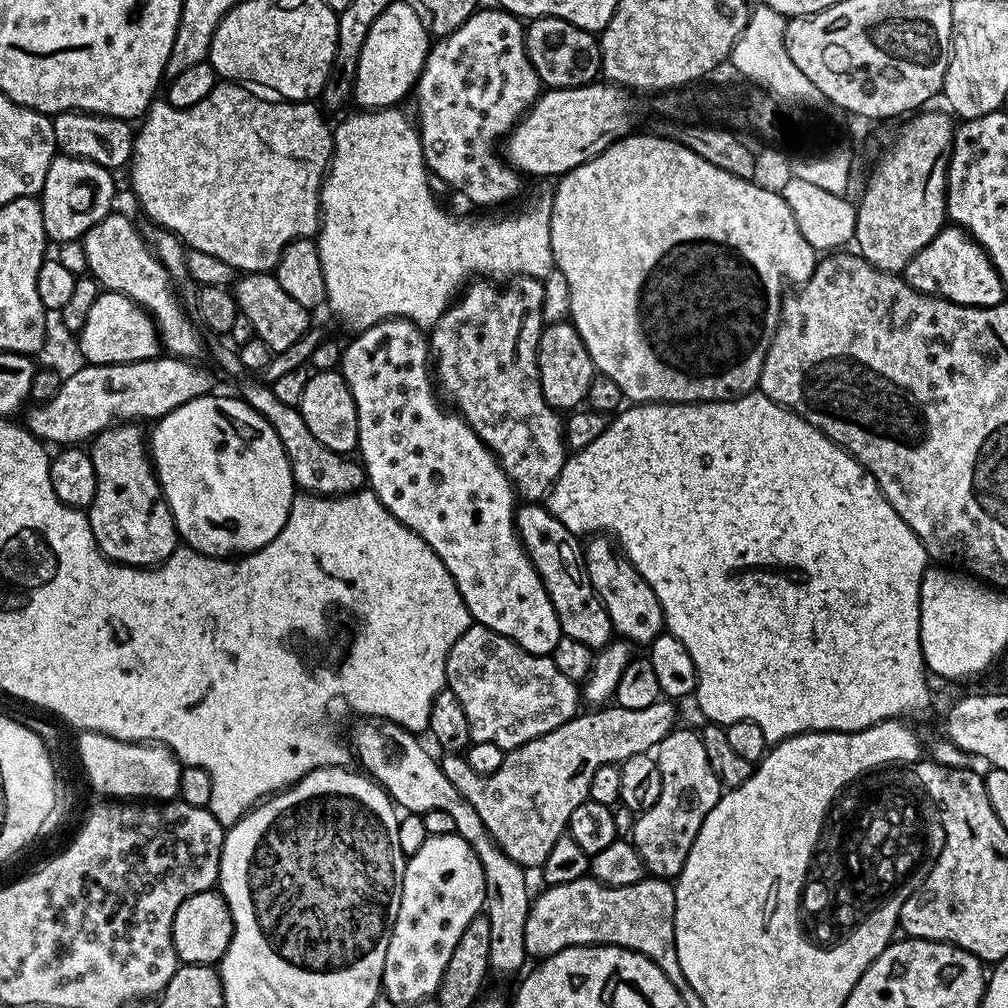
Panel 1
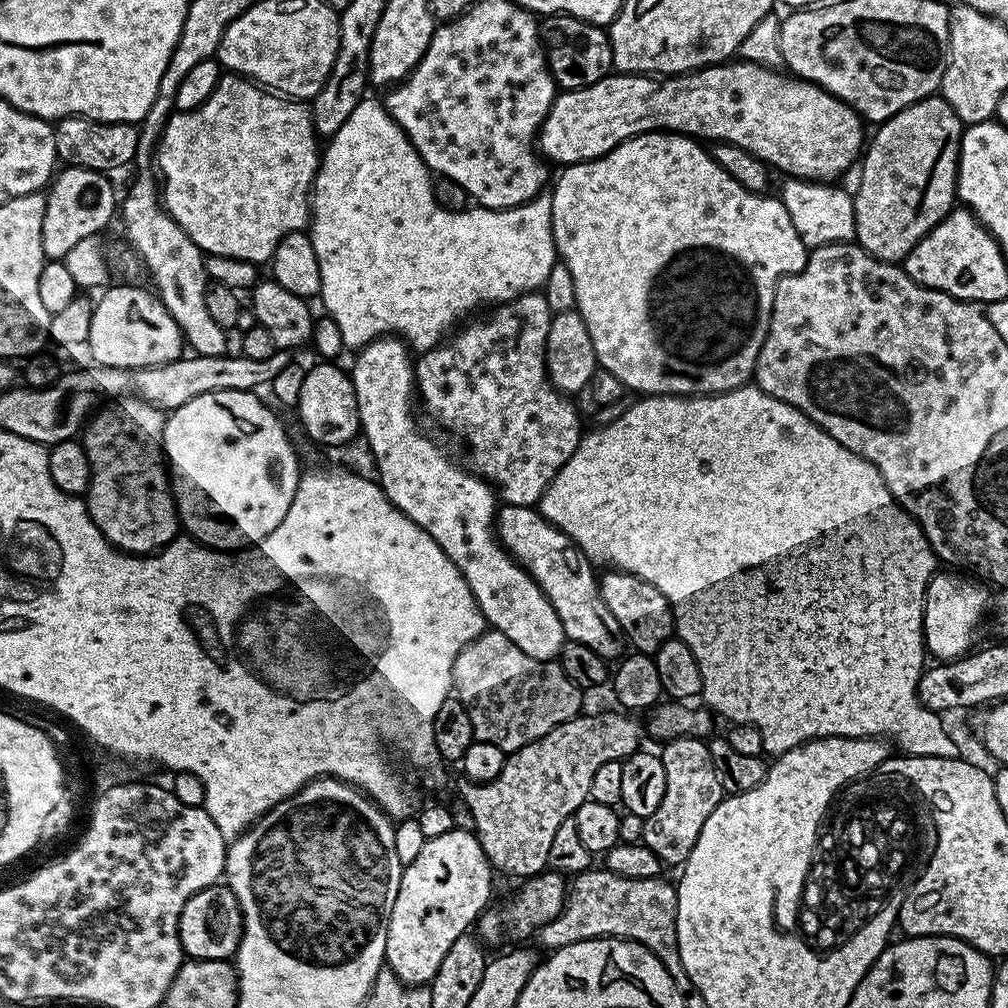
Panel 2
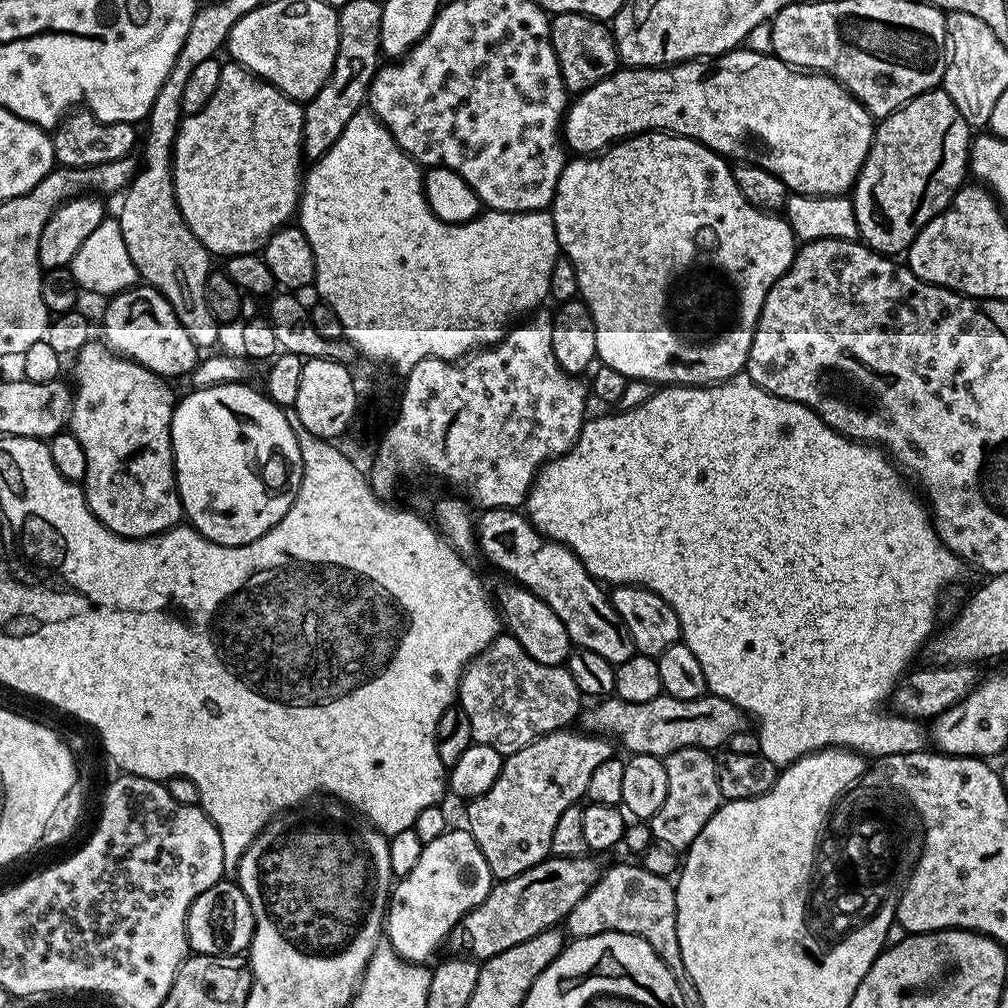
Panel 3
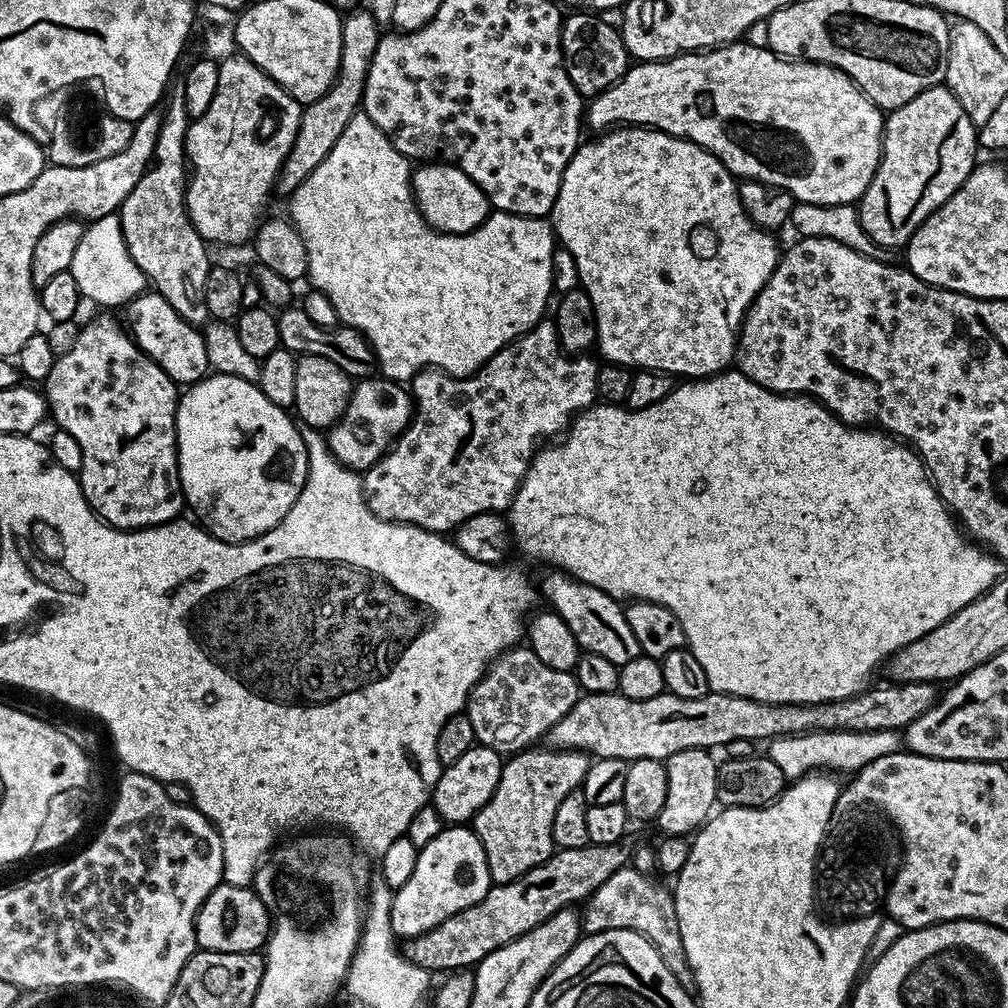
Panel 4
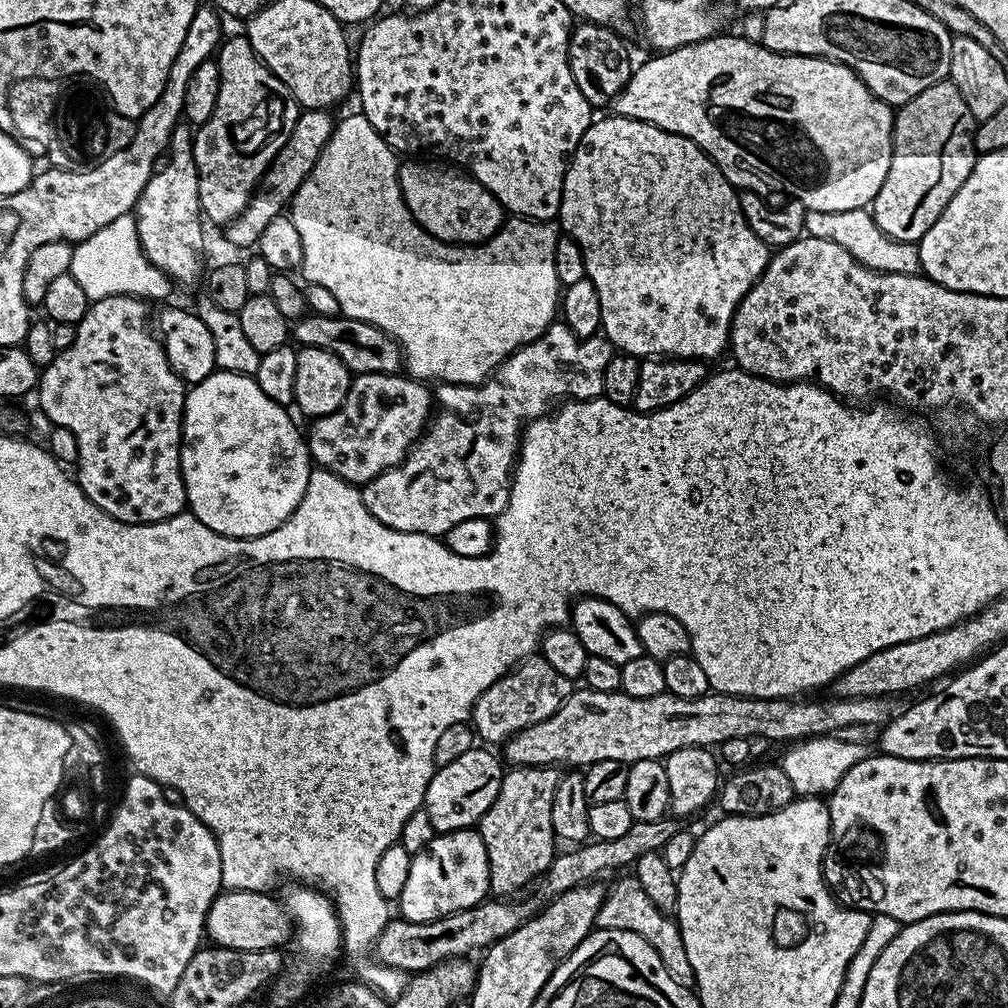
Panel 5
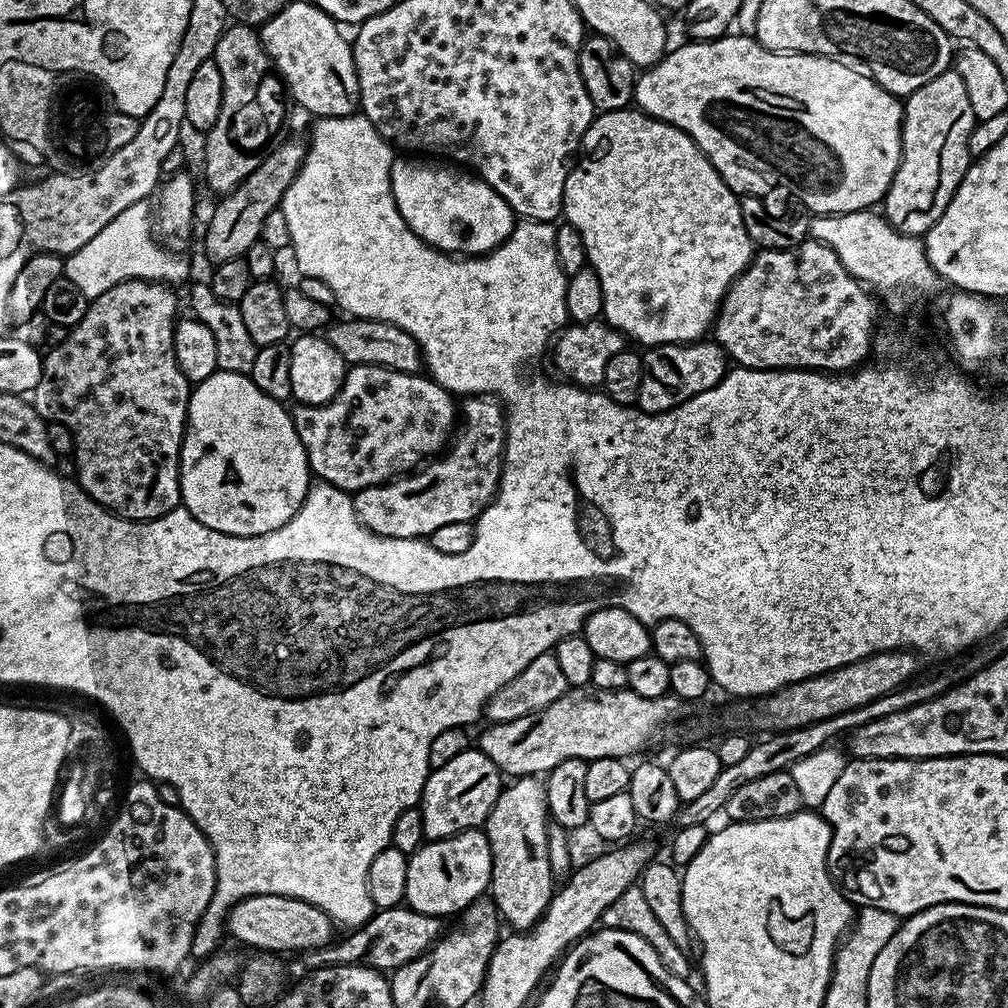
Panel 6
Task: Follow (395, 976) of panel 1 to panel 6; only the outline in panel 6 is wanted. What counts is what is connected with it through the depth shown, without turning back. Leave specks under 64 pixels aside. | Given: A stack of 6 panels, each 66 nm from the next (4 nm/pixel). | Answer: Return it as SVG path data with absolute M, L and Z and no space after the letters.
M471 828L444 840L429 840L408 856L404 898L409 908L424 915L455 917L481 899L491 883L490 842L480 828Z

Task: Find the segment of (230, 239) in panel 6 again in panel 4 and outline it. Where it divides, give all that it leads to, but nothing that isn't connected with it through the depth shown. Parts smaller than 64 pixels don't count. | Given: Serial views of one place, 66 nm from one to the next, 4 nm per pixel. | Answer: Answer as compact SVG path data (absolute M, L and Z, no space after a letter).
M363 6L351 9L341 19L340 29L342 30L342 54L338 74L330 90L326 90L322 98L303 105L294 146L290 146L290 154L286 154L280 167L280 174L274 189L277 197L279 195L284 198L291 197L292 193L298 190L298 186L302 186L307 176L320 165L322 158L326 158L326 154L334 150L334 142L342 138L342 130L346 130L350 118L354 118L358 109L363 105L366 74L370 70L370 62L374 58L374 50L380 41L382 29L376 21L375 14L367 12Z

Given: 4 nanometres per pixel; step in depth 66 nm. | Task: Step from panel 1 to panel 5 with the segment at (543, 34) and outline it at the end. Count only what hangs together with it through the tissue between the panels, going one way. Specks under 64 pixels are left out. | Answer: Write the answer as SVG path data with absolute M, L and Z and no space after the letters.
M580 22L573 27L568 40L570 74L574 74L574 82L578 82L578 90L582 90L586 102L590 102L596 110L600 110L603 104L611 105L615 101L626 82L630 82L634 71L632 56L623 38L614 29L607 24Z

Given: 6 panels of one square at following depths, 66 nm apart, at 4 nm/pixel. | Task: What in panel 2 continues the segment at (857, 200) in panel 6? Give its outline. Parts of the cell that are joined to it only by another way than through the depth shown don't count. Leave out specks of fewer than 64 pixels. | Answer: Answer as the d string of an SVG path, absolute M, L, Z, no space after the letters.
M736 62L713 64L661 80L648 74L609 74L602 78L602 82L594 82L594 86L561 91L540 127L538 151L553 165L581 164L587 160L597 160L632 136L663 130L699 138L704 142L742 146L742 150L764 161L769 169L776 171L777 168L785 172L785 177L798 180L832 182L852 163L857 163L866 144L866 124L850 105L837 96L831 96L825 88L785 74L775 67L747 62L732 63Z

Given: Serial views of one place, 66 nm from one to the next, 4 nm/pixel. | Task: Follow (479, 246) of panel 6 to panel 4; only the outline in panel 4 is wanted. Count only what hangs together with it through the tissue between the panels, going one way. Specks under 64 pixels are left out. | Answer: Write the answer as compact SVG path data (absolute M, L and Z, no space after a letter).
M424 162L412 170L412 198L424 221L438 232L466 234L482 226L490 215L488 195L453 164Z

